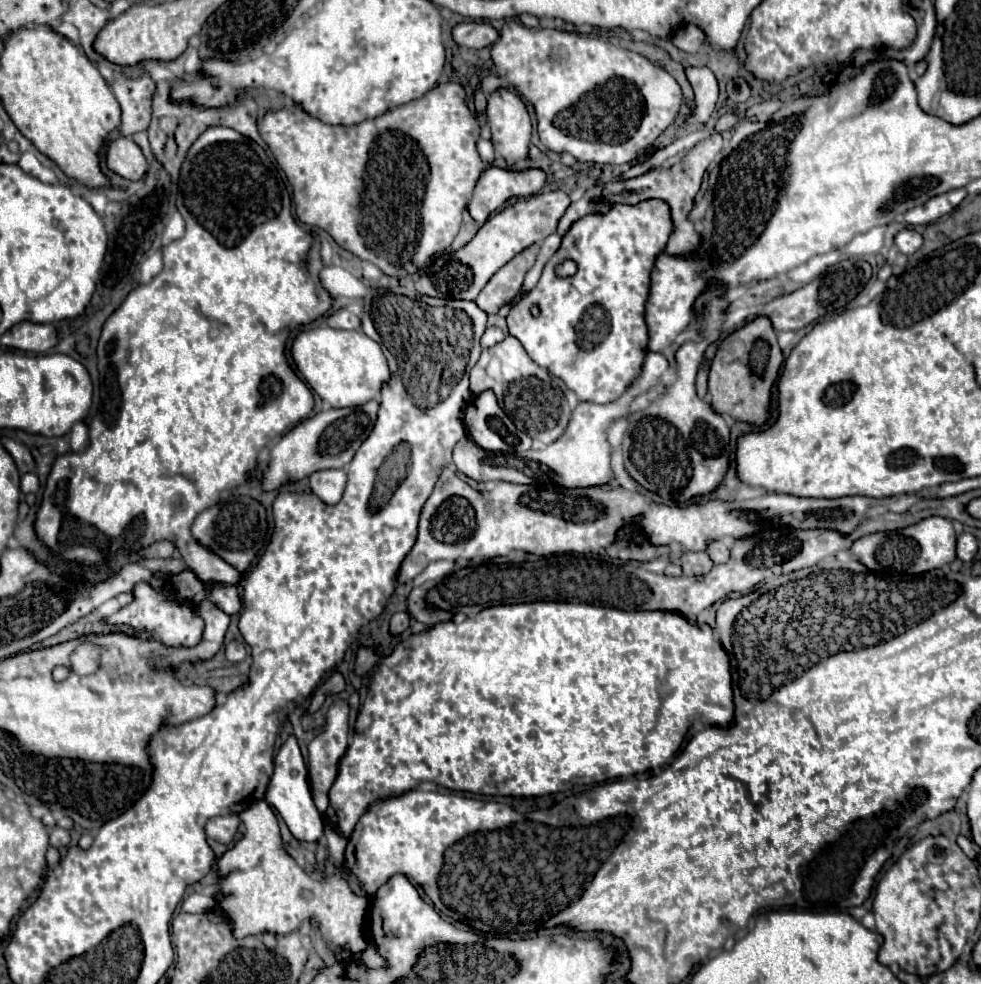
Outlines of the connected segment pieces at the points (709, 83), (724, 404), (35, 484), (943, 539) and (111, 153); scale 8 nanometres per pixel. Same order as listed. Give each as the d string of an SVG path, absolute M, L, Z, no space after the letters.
M687 68L685 70L689 84L695 92L695 112L689 116L689 124L703 124L709 120L717 98L719 98L719 86L717 78L709 68Z
M759 316L753 322L745 324L743 328L735 330L719 344L717 354L711 362L711 370L709 370L709 394L713 398L711 408L719 414L729 414L737 422L763 426L769 420L771 388L777 380L781 364L783 364L783 354L777 344L777 334L769 318Z
M23 474L21 476L21 490L25 492L25 494L29 494L29 492L37 492L39 490L39 478L35 476L35 474Z
M929 516L913 526L907 526L903 530L893 532L875 532L867 534L863 538L857 538L849 552L871 572L881 574L921 574L927 570L941 568L943 564L949 564L955 560L955 540L957 534L953 530L953 524L941 516Z
M115 138L107 146L107 168L127 180L139 180L147 172L147 160L131 138Z

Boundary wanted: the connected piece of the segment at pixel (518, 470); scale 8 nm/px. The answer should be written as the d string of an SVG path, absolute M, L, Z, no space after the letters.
M649 352L641 376L631 384L631 388L611 404L595 404L595 402L581 402L571 416L569 426L565 428L563 436L549 444L543 450L529 450L527 454L501 454L501 452L487 452L479 448L469 436L461 438L453 450L453 464L469 478L485 483L485 492L491 491L499 481L515 482L515 484L557 484L563 488L589 488L589 486L603 486L611 484L615 478L611 468L611 458L615 448L609 444L605 430L614 421L622 419L630 413L631 402L651 390L655 384L661 382L661 374L667 370L667 358L657 352Z

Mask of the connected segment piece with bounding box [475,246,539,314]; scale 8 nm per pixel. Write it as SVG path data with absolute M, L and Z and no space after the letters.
M531 246L531 250L523 250L515 262L507 262L507 266L503 266L503 270L499 270L499 274L487 282L483 294L479 294L475 304L487 314L497 314L505 302L517 304L523 296L523 278L535 264L537 254L539 246Z

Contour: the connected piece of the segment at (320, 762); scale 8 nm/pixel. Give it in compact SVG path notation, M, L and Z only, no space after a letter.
M337 700L329 706L329 712L327 712L327 722L325 722L325 728L309 742L307 750L309 750L309 778L311 778L311 792L313 792L313 798L315 798L315 806L319 812L325 812L327 806L329 806L329 798L327 798L327 792L337 776L337 764L341 760L341 756L345 754L347 750L347 730L349 730L349 724L347 724L347 712L349 712L349 706L345 700Z

